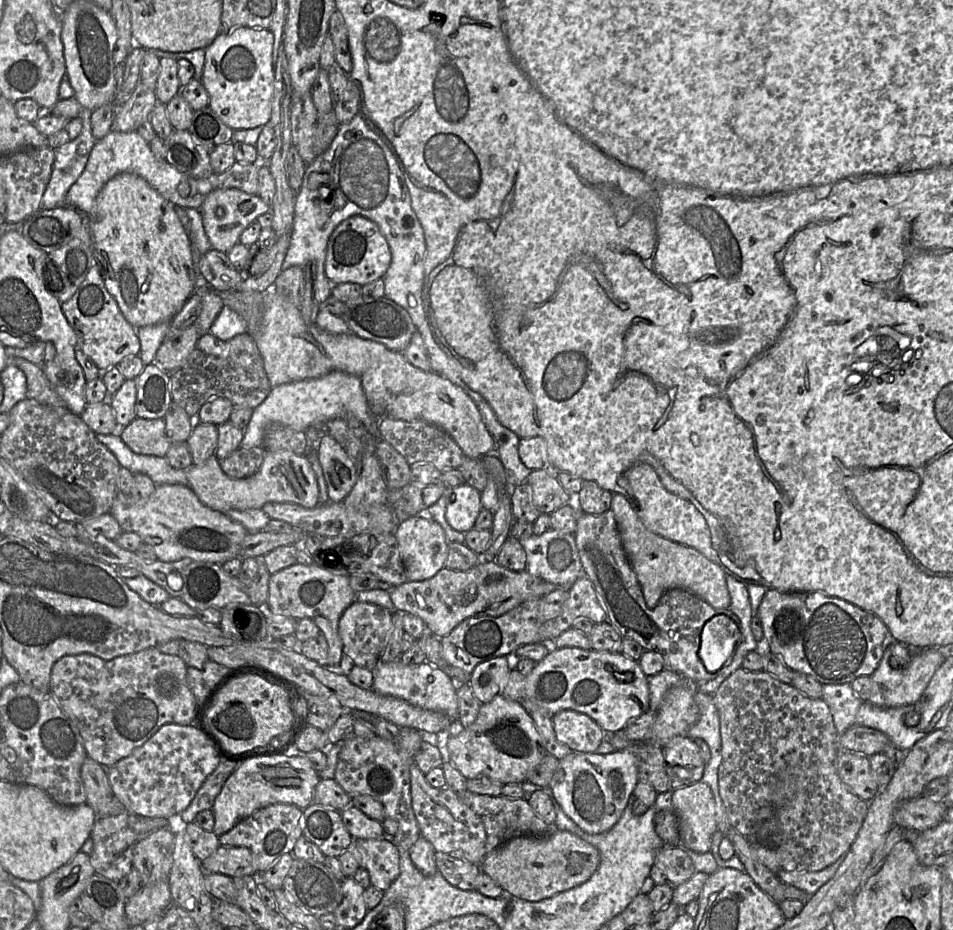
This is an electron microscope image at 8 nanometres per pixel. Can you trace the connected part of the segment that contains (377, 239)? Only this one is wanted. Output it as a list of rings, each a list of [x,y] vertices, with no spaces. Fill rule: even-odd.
[[[361,215],[342,221],[328,239],[325,274],[333,284],[356,283],[361,286],[383,278],[391,264],[391,251],[378,225]]]

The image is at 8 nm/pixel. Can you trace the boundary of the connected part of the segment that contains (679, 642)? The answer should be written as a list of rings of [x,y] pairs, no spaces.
[[[579,509],[577,512],[577,530],[574,538],[584,572],[592,581],[607,611],[608,622],[623,637],[634,639],[646,651],[655,651],[661,654],[664,661],[664,668],[681,673],[697,683],[704,683],[716,677],[717,672],[709,672],[699,658],[701,633],[705,623],[712,617],[720,614],[730,617],[739,625],[738,617],[729,608],[714,608],[697,595],[682,588],[667,590],[660,598],[657,606],[649,608],[645,602],[636,573],[624,550],[613,510],[609,510],[601,515],[592,515]]]

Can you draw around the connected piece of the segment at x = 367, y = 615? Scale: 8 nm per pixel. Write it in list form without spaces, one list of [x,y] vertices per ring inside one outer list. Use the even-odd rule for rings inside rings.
[[[354,600],[345,609],[338,622],[338,633],[343,643],[343,653],[359,667],[373,669],[387,643],[392,628],[393,614],[379,605]]]

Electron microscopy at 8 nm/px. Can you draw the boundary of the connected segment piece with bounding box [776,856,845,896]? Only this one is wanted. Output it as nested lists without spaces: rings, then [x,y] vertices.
[[[845,856],[839,857],[834,863],[819,871],[780,870],[776,876],[782,883],[801,889],[811,896],[833,877],[844,858]]]

